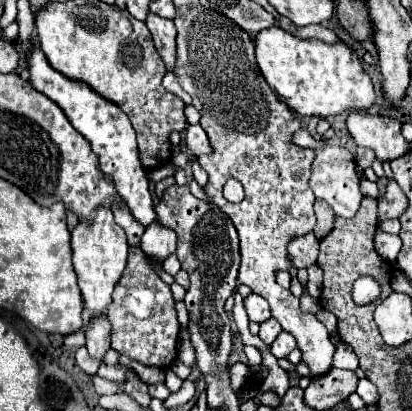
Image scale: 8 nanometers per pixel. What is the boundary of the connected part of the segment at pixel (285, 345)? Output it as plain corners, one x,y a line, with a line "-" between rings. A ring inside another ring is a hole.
281,332
281,334
275,338
275,342
271,344
271,354
273,354
275,358
287,358
295,348
297,348
295,338
293,338
291,334
287,334
287,332

